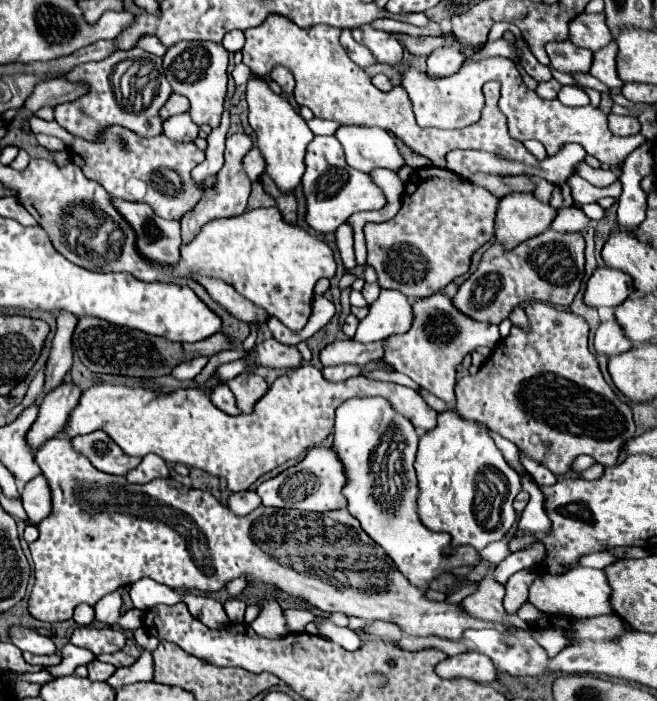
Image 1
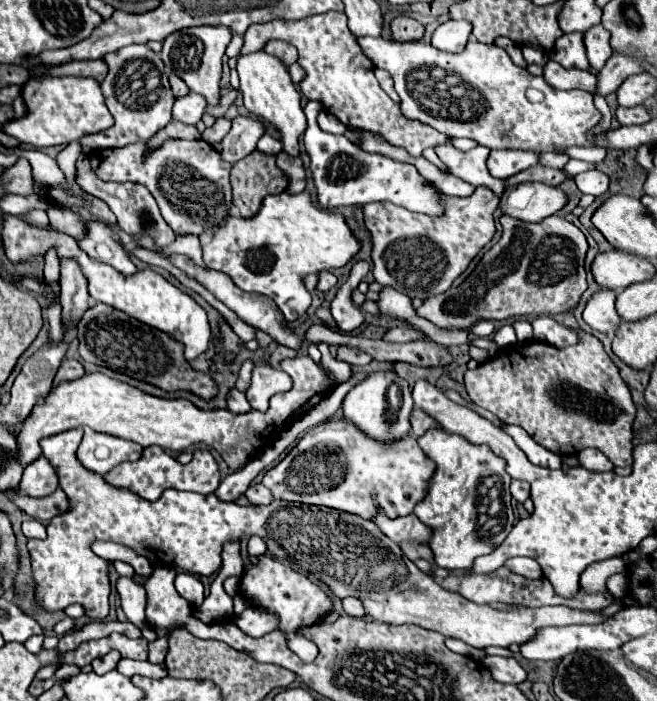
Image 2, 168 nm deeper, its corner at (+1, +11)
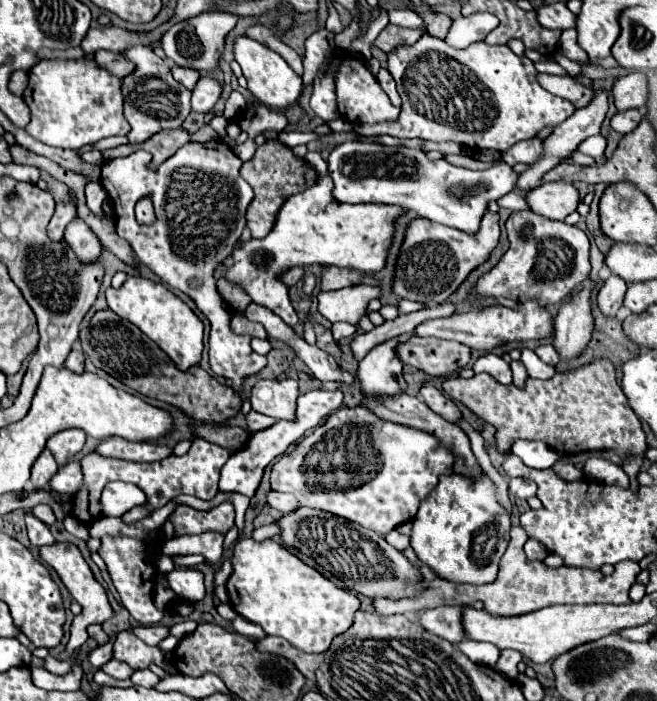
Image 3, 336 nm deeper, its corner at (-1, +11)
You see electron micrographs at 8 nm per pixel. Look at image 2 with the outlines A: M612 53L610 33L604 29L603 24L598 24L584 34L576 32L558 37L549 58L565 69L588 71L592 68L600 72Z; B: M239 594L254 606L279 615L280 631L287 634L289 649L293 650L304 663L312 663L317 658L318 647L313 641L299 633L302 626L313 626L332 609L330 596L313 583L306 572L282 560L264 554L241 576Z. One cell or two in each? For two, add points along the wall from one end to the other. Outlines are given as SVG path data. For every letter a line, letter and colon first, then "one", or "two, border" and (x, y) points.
A: two, border (583, 34), (582, 41), (590, 67)
B: one

